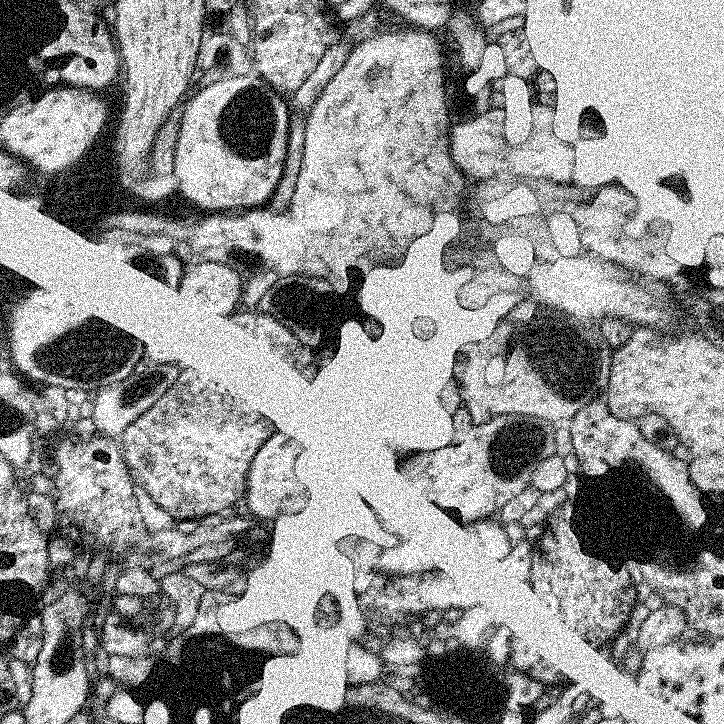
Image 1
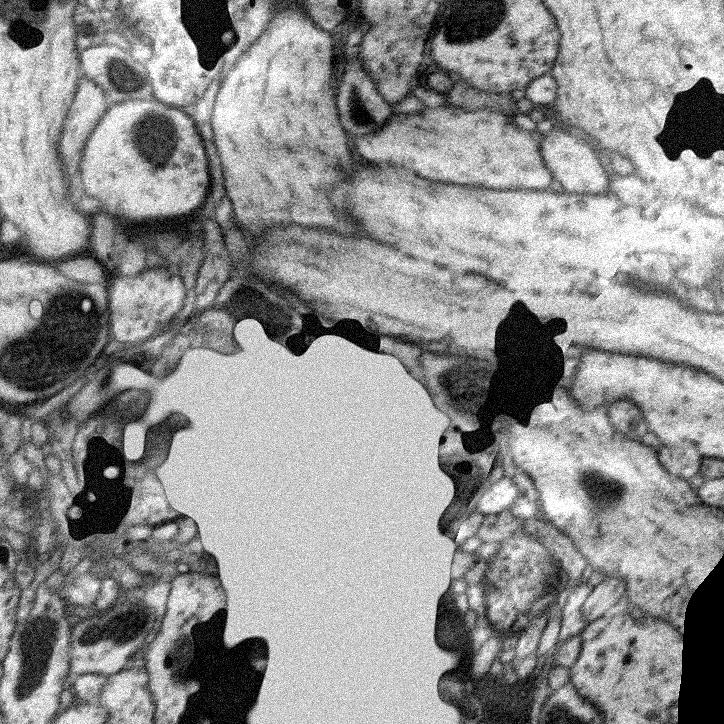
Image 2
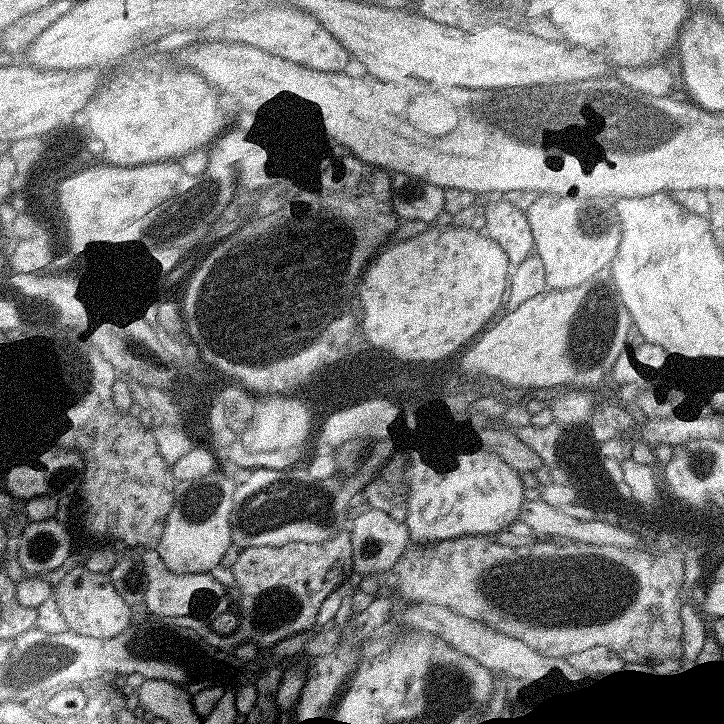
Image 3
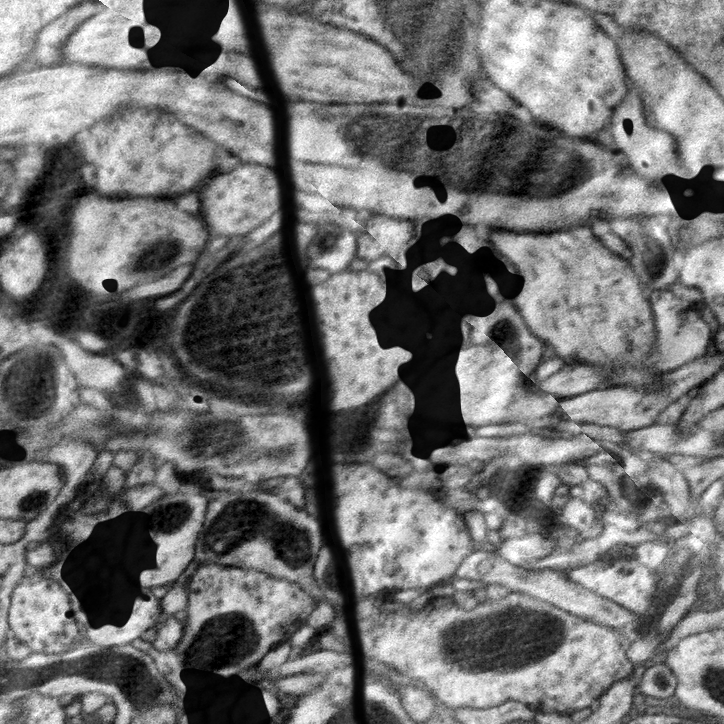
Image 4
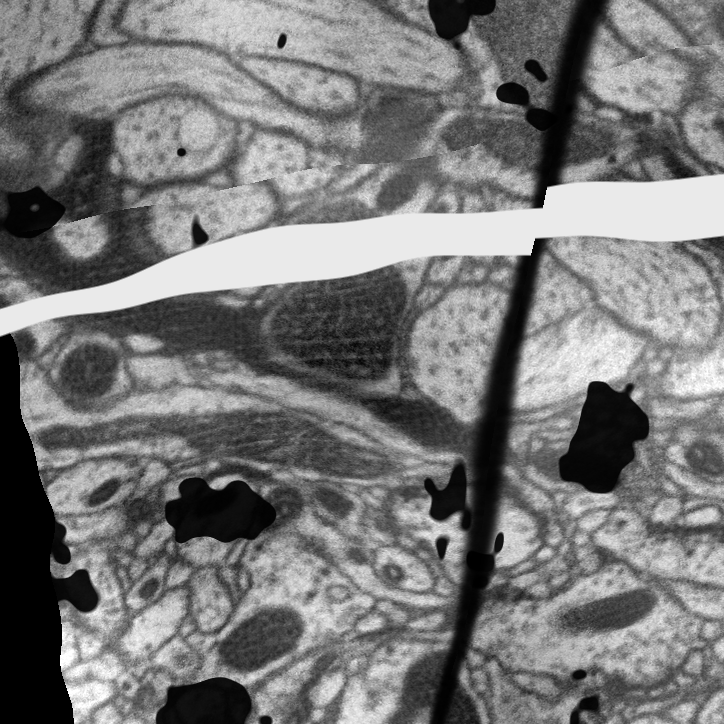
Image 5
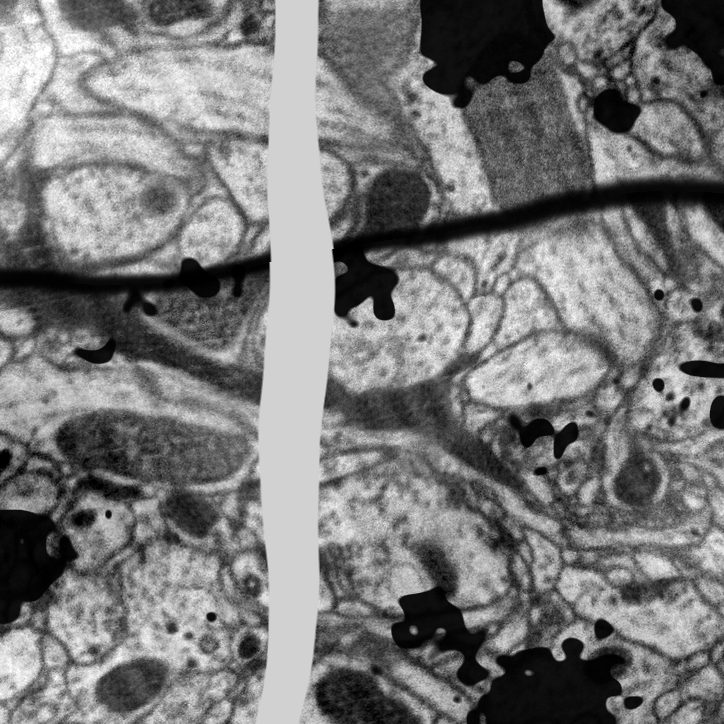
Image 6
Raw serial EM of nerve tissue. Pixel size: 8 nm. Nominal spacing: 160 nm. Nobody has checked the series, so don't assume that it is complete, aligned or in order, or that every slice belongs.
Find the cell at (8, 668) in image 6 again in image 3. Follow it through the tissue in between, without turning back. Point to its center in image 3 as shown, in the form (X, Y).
(173, 595)

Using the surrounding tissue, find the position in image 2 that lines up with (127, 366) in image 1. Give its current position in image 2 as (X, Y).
(82, 367)

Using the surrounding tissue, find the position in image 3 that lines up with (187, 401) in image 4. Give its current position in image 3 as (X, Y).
(208, 369)

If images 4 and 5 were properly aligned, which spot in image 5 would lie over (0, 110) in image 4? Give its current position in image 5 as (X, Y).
(30, 96)

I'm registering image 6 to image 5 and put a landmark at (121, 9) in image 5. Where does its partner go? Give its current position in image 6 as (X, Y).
(58, 71)

